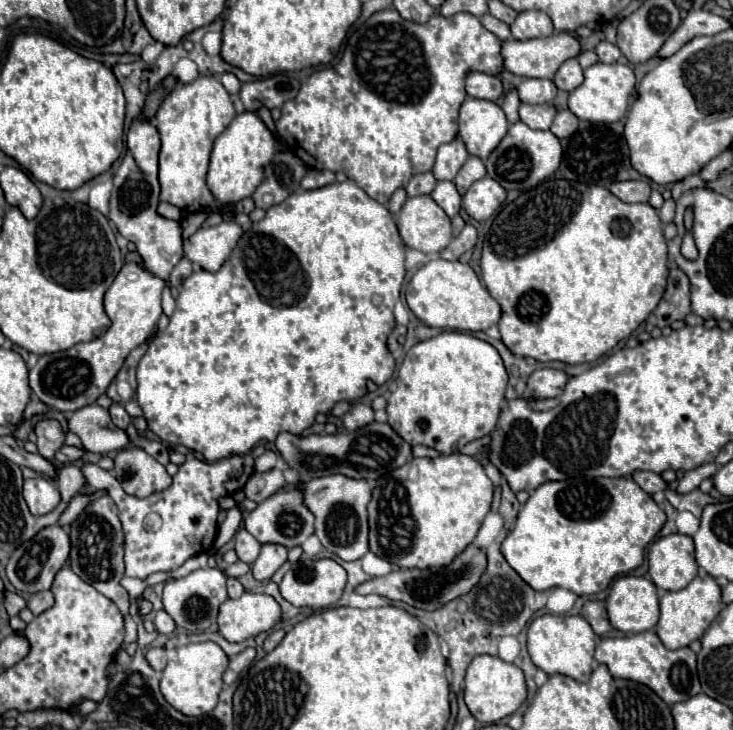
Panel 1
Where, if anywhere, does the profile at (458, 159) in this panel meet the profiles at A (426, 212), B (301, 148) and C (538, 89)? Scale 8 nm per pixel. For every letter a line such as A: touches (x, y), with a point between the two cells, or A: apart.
A: apart
B: touches (438, 148)
C: apart

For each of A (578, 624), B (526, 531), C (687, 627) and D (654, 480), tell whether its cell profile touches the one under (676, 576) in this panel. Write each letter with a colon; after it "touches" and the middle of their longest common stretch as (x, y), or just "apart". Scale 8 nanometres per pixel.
A: apart
B: touches (648, 545)
C: touches (681, 588)
D: apart

